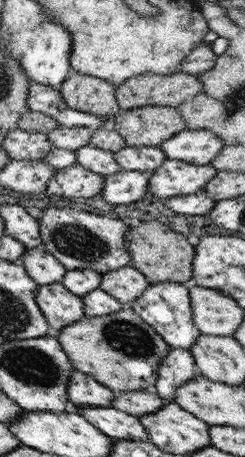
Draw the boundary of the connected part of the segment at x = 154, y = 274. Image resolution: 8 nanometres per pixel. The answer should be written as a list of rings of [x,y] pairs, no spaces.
[[[144,221],[140,226],[129,227],[125,239],[132,255],[130,264],[145,273],[151,284],[174,281],[190,285],[192,258],[195,256],[194,246],[186,240],[186,236],[168,228],[165,223]]]

